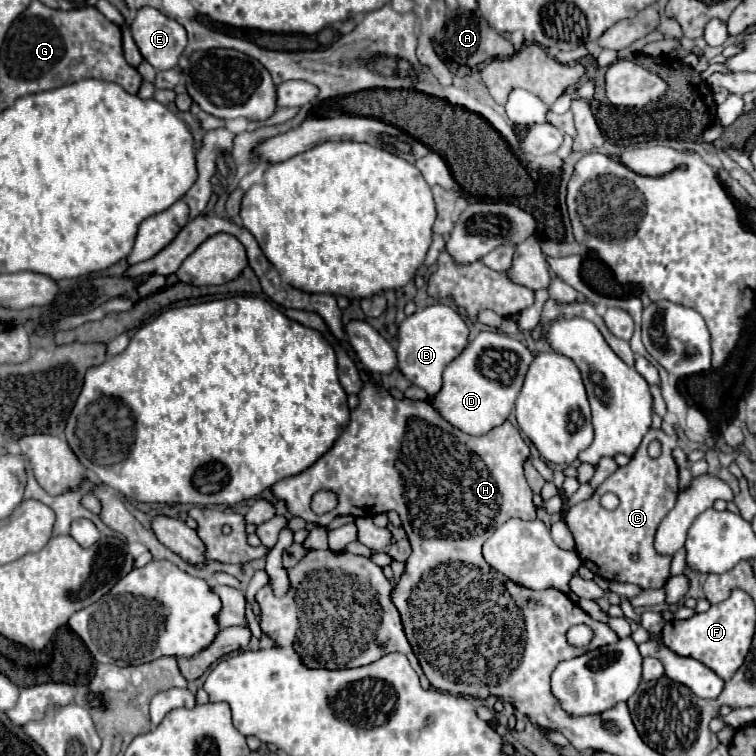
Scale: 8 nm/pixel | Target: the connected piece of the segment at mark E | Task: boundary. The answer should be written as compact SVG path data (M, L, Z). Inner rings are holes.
M144 6L136 12L130 30L144 60L156 70L170 70L178 64L178 58L186 48L186 30L182 24L156 8Z

